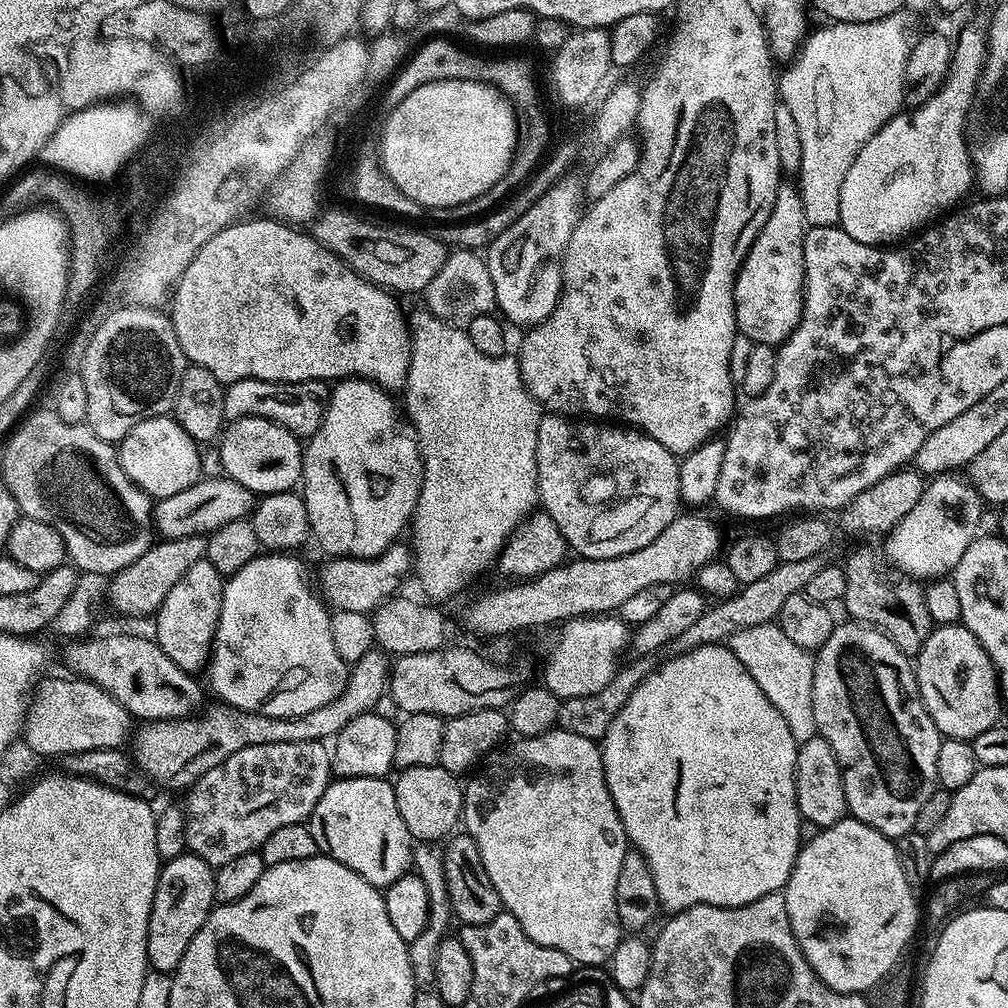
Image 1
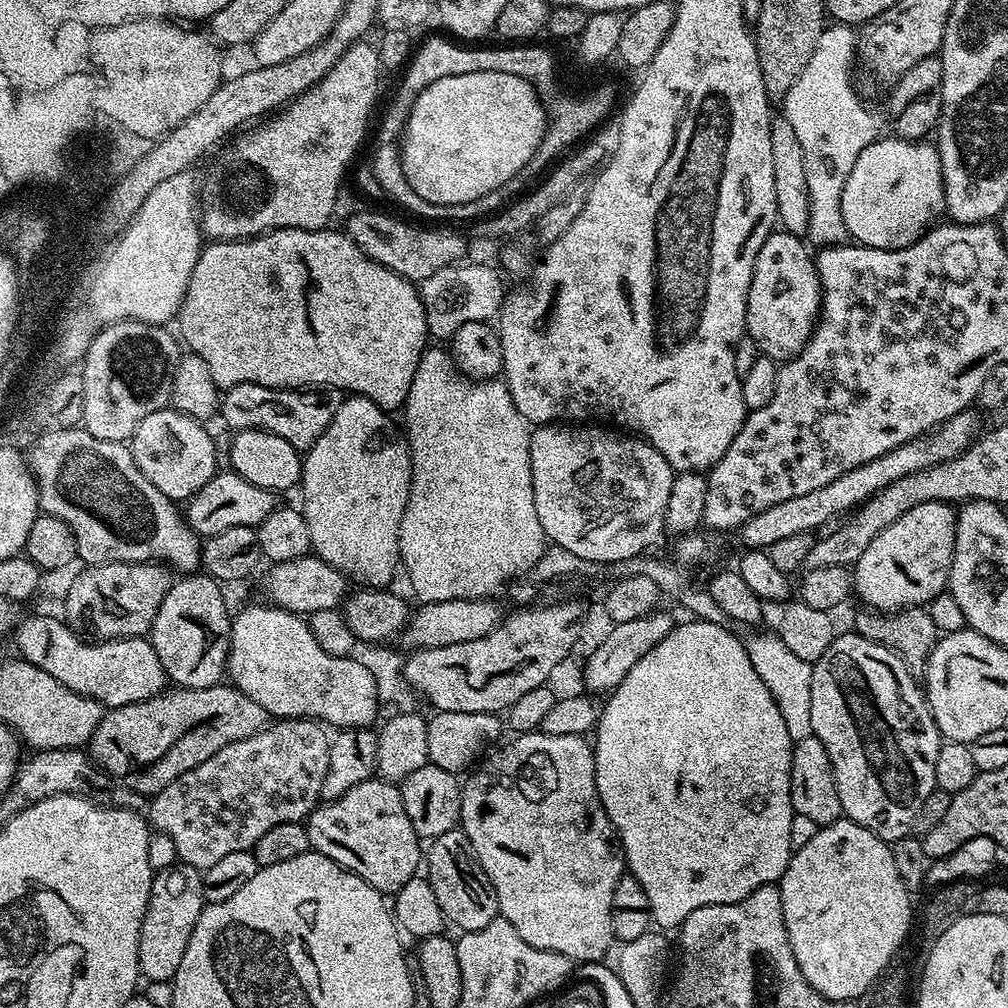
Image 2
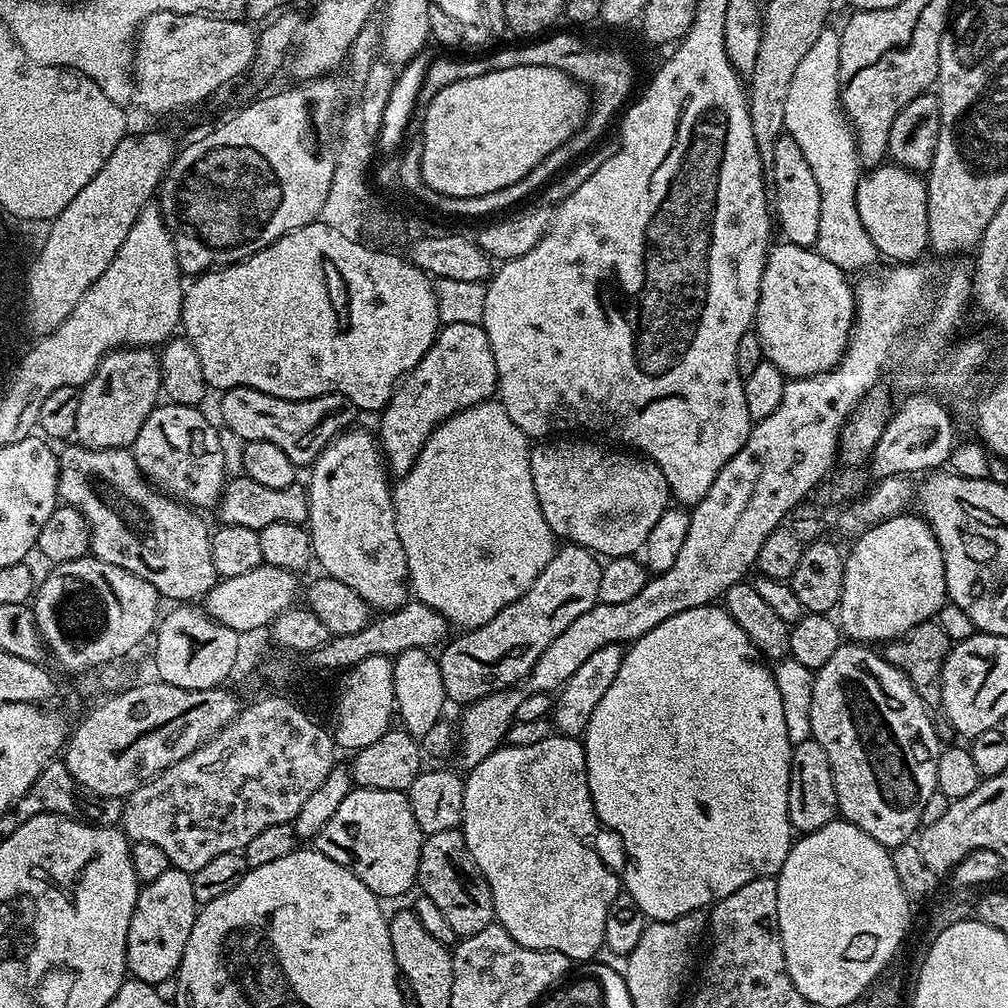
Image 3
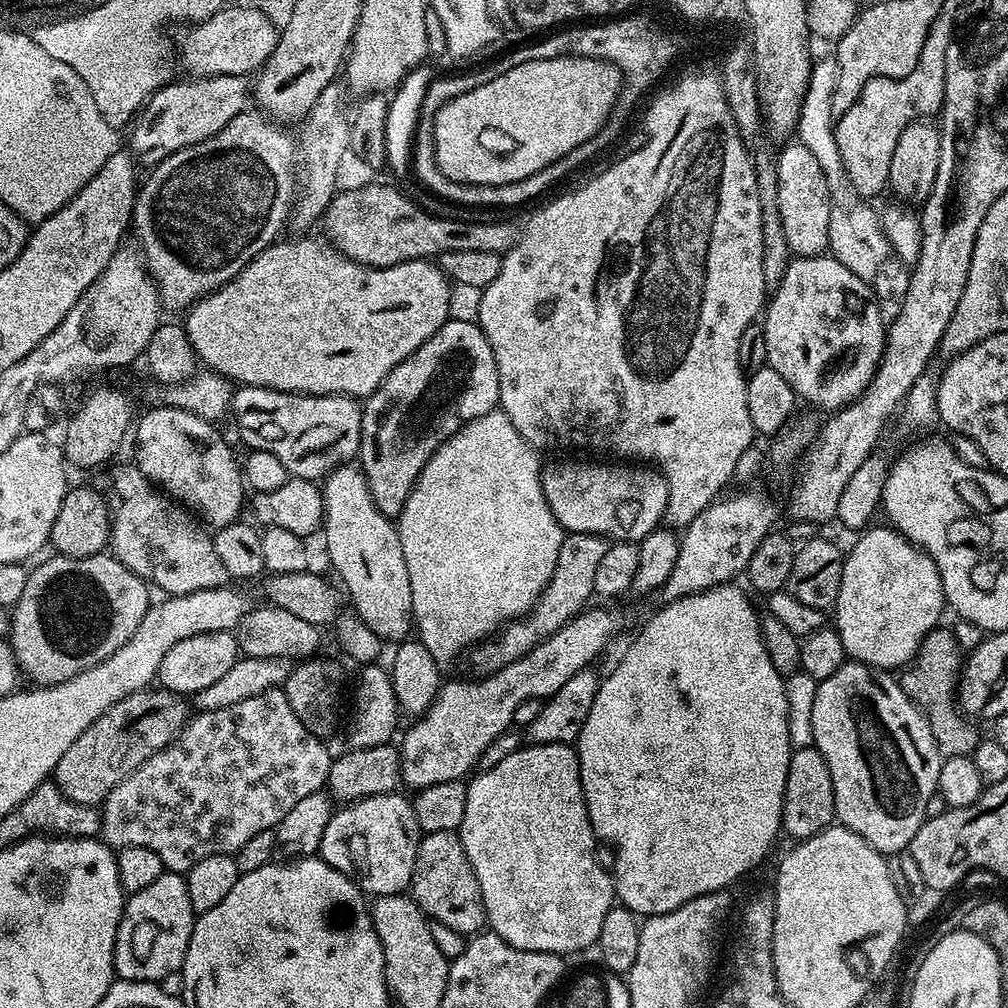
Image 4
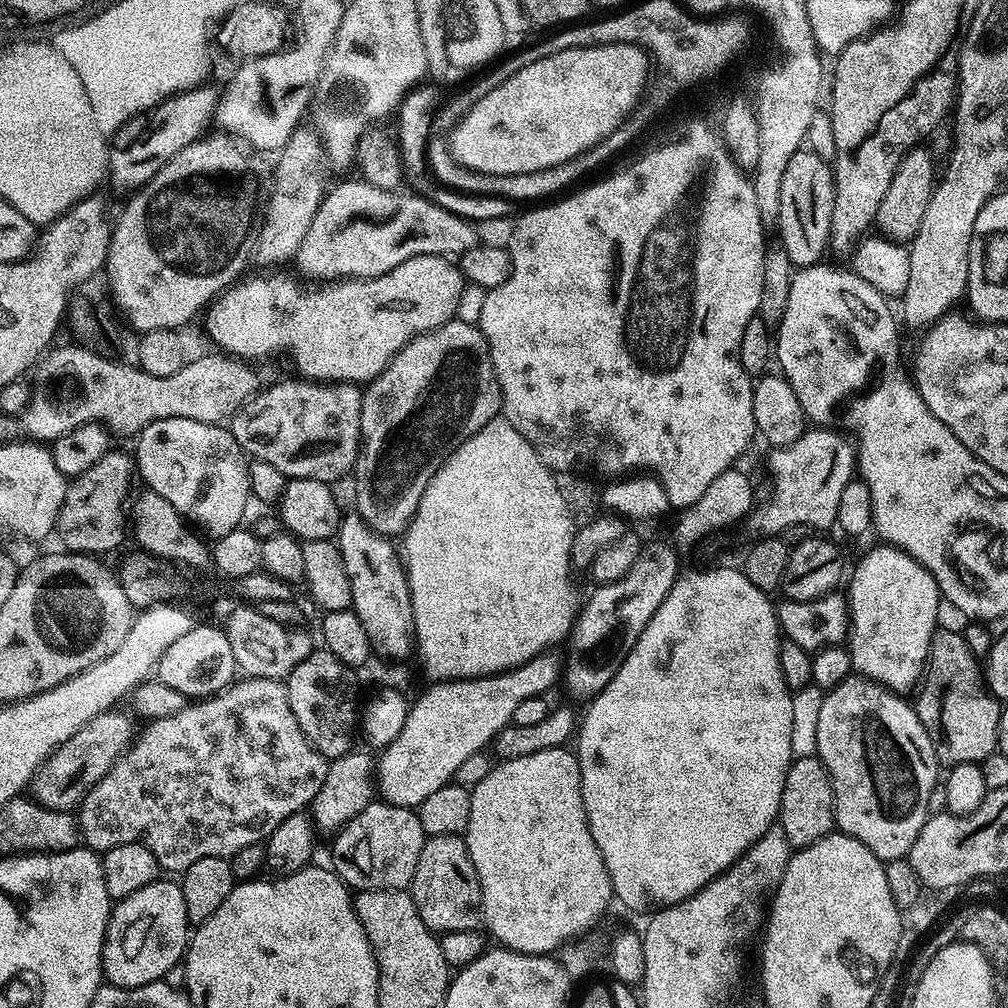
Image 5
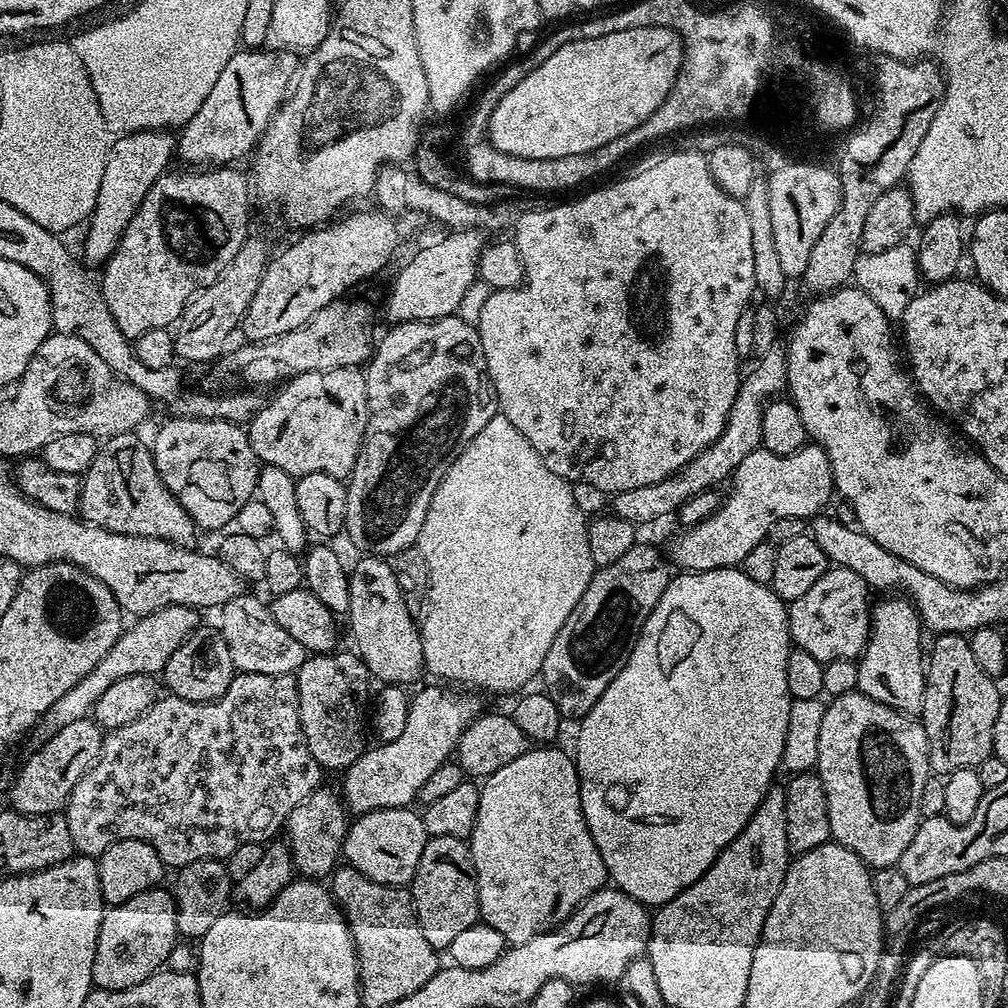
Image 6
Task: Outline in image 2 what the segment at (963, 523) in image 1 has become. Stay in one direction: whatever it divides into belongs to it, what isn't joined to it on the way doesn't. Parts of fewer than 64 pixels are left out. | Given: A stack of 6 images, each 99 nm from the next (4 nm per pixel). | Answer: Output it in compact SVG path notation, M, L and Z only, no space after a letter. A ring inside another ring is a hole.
M943 500L922 502L922 506L914 506L914 510L906 510L906 514L902 514L902 518L898 518L898 522L886 526L886 530L882 530L882 534L878 534L878 538L874 538L874 542L870 542L870 546L866 546L866 554L862 554L862 558L858 558L858 562L854 566L854 592L855 595L860 595L860 600L864 603L861 605L881 614L891 614L905 608L927 606L939 592L945 591L948 588L948 575L952 572L952 556L956 552L956 513L957 509L951 503Z

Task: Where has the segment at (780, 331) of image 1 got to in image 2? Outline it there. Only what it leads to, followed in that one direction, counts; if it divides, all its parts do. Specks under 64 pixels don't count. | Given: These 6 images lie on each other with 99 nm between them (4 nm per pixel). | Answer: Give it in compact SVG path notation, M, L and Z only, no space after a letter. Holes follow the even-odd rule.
M783 230L773 231L772 235L762 242L762 250L758 250L758 258L754 262L754 274L750 282L750 290L746 298L746 334L754 338L761 353L775 362L793 360L806 346L820 318L820 276L816 272L813 253L808 253L809 245L801 237Z

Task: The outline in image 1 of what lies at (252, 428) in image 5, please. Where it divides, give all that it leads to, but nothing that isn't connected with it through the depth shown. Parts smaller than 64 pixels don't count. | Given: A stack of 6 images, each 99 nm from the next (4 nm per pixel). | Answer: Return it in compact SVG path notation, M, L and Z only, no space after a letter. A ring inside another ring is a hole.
M239 380L224 389L224 418L231 422L238 418L266 418L290 430L297 438L311 438L324 420L326 407L323 399L319 400L312 392L307 392L304 384L275 384L269 380Z

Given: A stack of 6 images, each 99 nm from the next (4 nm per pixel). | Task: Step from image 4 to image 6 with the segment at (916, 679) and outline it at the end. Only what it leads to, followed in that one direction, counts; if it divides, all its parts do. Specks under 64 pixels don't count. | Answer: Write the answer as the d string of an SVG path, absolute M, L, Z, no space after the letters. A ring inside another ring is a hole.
M945 632L937 635L930 644L926 656L926 683L924 685L924 711L922 723L928 739L928 766L933 773L947 774L954 770L975 768L993 755L994 722L998 722L998 710L1002 693L996 689L997 681L978 666L978 658L974 658L974 650L968 645L969 637L964 634Z

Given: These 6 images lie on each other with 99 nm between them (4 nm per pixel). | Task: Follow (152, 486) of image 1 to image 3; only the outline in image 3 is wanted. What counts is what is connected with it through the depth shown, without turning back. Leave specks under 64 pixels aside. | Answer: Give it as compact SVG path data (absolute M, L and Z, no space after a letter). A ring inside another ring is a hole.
M161 403L142 422L130 451L144 479L159 491L197 510L215 509L226 483L224 448L215 426L200 411L191 404Z

